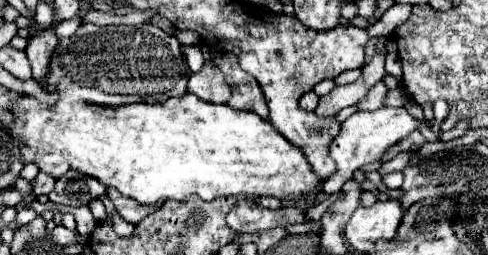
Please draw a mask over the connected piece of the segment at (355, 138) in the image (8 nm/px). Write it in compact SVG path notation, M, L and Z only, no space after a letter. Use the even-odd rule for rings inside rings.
M380 108L376 112L354 112L348 120L342 122L342 128L340 128L340 134L338 138L332 140L332 146L330 146L330 156L332 160L336 162L338 170L332 178L328 178L322 186L320 192L324 194L338 194L342 184L346 180L352 178L352 174L364 166L364 164L370 164L370 162L376 162L380 160L380 156L392 146L396 144L398 140L402 140L404 136L408 136L410 132L414 132L418 126L426 126L424 120L416 120L412 118L406 108Z

